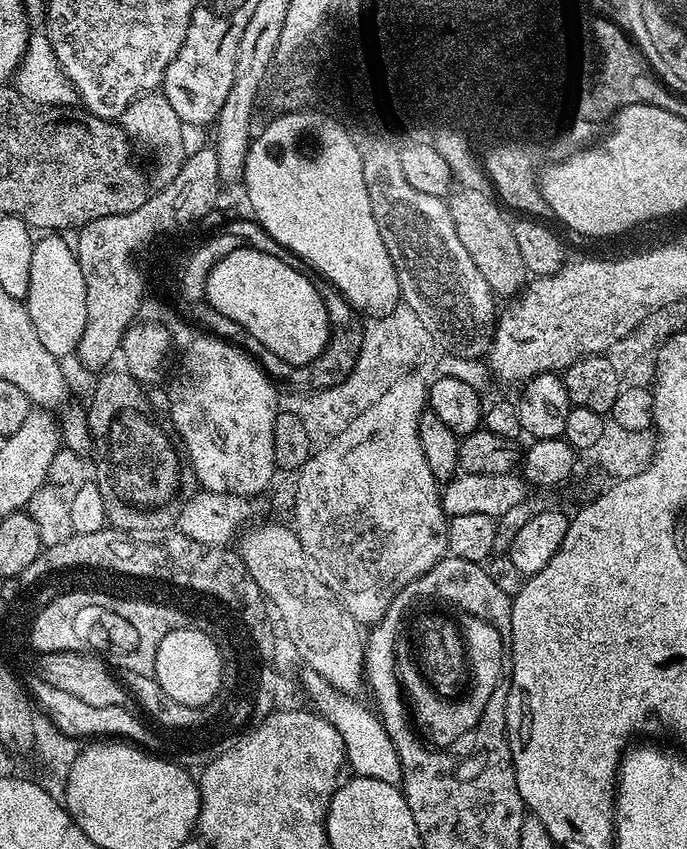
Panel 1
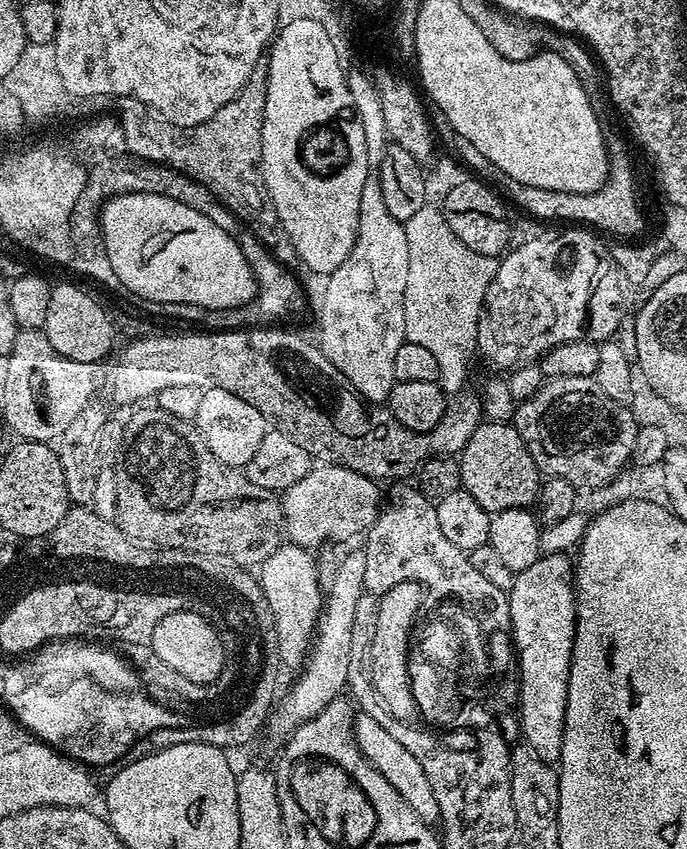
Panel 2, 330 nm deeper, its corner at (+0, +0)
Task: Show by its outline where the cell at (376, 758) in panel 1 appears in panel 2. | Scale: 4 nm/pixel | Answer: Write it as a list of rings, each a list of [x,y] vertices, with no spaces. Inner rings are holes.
[[[285,543],[266,562],[259,565],[258,581],[270,602],[270,612],[278,634],[278,654],[285,669],[299,669],[305,663],[314,643],[314,633],[322,615],[322,581],[317,561],[307,548]]]

